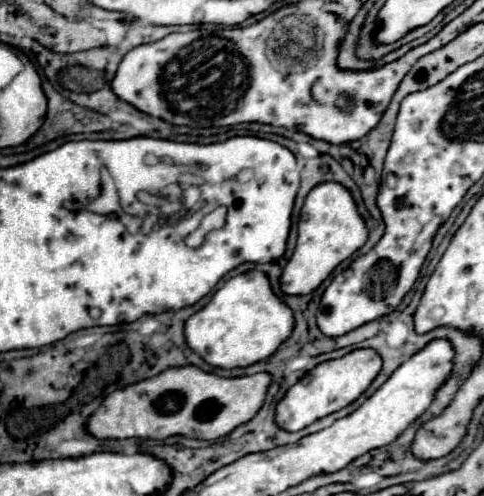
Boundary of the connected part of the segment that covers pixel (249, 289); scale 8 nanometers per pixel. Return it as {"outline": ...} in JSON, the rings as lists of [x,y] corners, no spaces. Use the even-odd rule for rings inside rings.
{"outline":[[[247,271],[225,281],[209,303],[185,321],[185,341],[211,367],[249,367],[273,355],[291,335],[293,325],[293,311],[275,297],[267,275],[261,271]]]}

